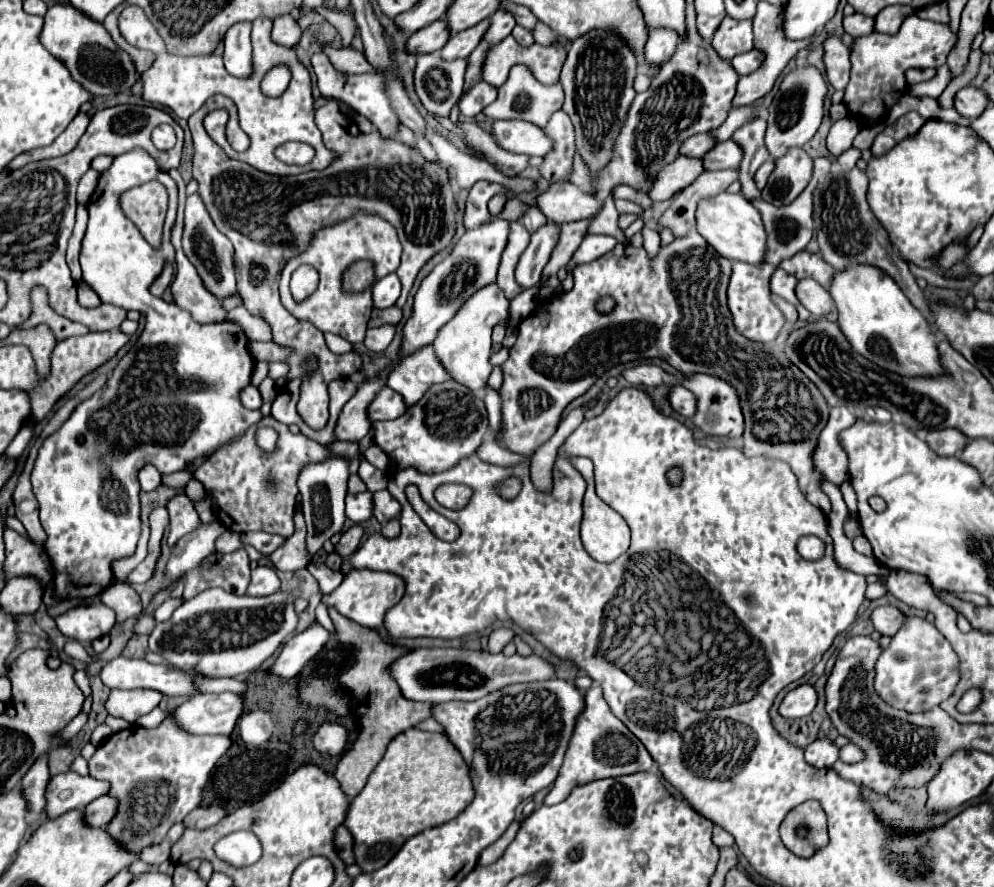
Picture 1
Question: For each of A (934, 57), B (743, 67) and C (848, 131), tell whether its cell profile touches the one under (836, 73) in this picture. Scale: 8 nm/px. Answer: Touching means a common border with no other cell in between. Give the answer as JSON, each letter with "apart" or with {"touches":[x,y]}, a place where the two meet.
{"A":{"touches":[849,70]},"B":"apart","C":"apart"}

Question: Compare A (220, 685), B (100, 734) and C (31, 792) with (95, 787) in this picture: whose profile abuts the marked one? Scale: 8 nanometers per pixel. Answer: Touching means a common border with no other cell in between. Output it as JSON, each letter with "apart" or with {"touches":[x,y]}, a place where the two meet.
{"A":"apart","B":"apart","C":{"touches":[45,794]}}

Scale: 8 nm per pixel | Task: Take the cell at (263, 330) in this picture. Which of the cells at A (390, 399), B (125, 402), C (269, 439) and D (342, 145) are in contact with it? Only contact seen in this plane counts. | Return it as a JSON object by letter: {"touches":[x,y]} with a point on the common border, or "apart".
{"A":"apart","B":{"touches":[239,325]},"C":"apart","D":{"touches":[263,319]}}

